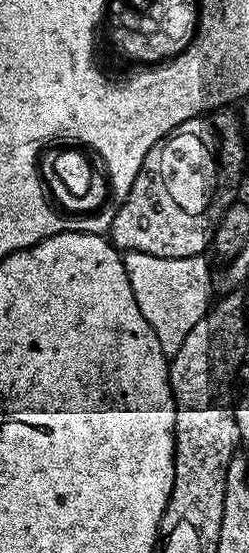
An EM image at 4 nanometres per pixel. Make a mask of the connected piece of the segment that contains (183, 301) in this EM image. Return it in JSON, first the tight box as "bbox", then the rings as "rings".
{"bbox":[124,251,214,357],"rings":[[[130,251],[124,255],[126,273],[130,277],[130,289],[134,289],[134,301],[142,309],[142,317],[154,329],[162,353],[169,357],[182,349],[190,329],[202,321],[214,299],[212,287],[213,268],[208,268],[204,255],[194,257],[154,257],[150,253]]]}

